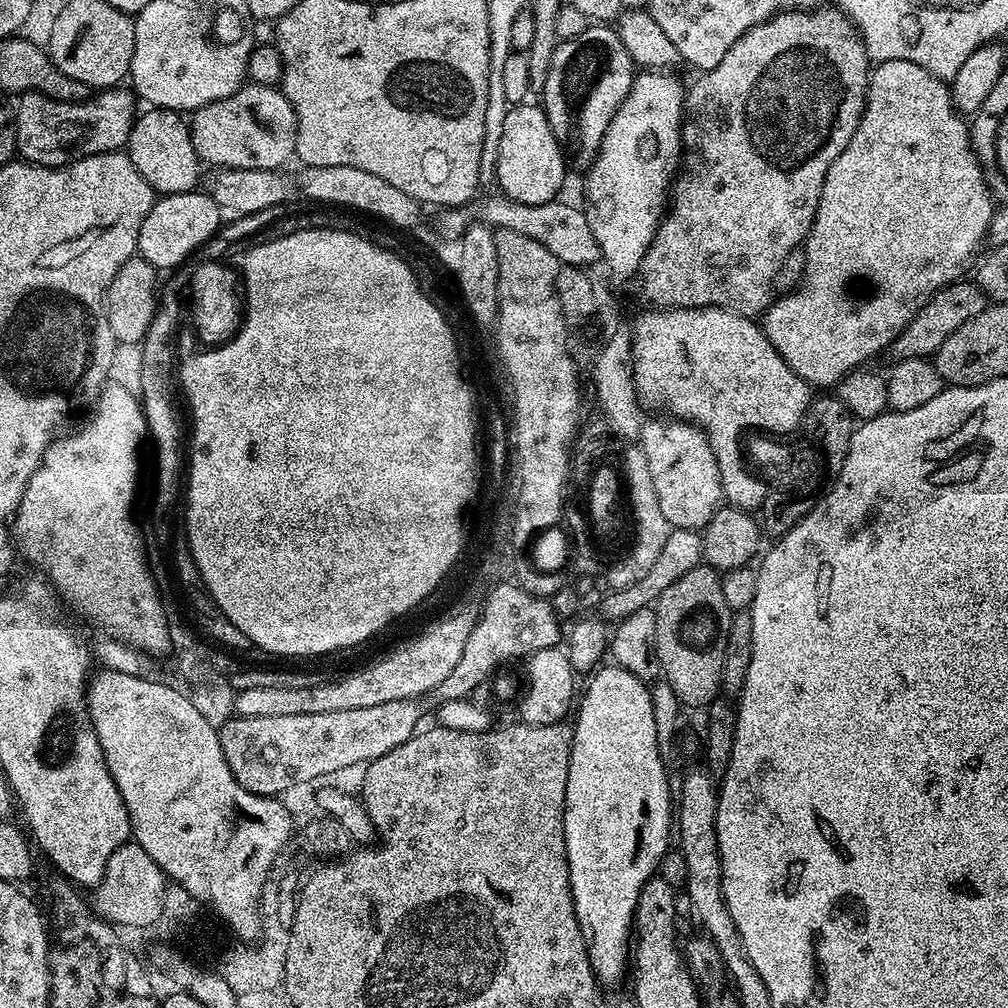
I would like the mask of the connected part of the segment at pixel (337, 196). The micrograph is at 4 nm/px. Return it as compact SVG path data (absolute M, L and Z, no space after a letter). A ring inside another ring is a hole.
M352 166L305 167L302 171L304 172L300 176L300 186L312 200L328 202L330 204L327 205L352 212L362 212L360 214L364 216L376 216L391 222L388 224L398 230L412 228L420 220L420 202L410 198L390 182L383 181L376 174Z

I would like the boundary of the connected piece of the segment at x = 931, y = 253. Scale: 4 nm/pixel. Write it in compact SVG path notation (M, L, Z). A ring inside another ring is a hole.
M909 60L879 61L868 77L868 97L864 99L864 113L860 115L858 126L846 150L838 154L826 174L807 240L812 244L812 256L828 254L824 258L830 258L832 254L836 256L836 252L844 256L842 252L846 250L848 264L860 266L860 272L876 280L884 280L884 292L880 294L884 298L878 298L878 302L858 312L852 322L862 328L850 330L852 334L846 332L846 348L834 348L832 344L816 348L818 344L810 342L810 352L794 352L794 366L790 366L790 370L810 386L828 390L853 369L859 369L865 363L863 360L878 355L883 348L884 351L891 349L898 334L902 334L920 307L944 285L967 273L964 271L968 263L989 235L993 213L994 197L988 191L984 171L972 152L969 125L952 104L949 85Z

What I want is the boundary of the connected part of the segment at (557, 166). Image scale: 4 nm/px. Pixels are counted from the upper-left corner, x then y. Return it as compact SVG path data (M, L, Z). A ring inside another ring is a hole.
M525 102L509 107L503 123L496 183L499 191L512 200L545 204L547 200L555 200L561 195L566 152L557 140L543 107L539 103L532 103Z

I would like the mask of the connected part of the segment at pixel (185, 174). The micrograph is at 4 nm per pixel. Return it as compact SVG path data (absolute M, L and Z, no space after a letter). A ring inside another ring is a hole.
M151 107L144 111L137 117L128 136L128 157L155 193L168 195L193 191L199 183L202 164L194 150L189 123L181 113L169 108Z

